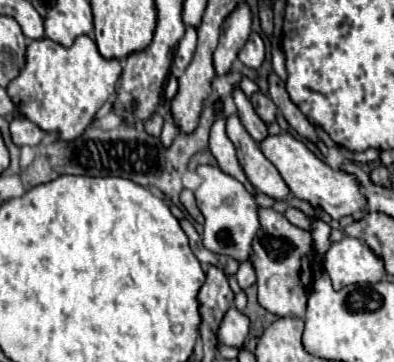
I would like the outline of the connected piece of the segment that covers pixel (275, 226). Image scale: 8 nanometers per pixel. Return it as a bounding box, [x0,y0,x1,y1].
[252,209,312,317]

